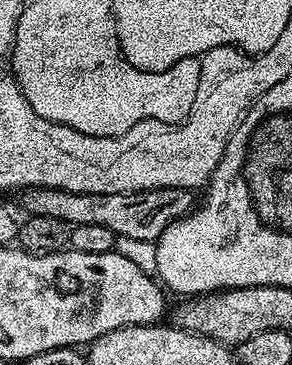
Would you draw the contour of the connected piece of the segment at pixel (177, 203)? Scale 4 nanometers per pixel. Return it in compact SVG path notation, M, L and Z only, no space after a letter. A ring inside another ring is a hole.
M32 188L25 193L26 212L31 216L43 216L44 218L60 218L60 222L71 226L105 226L112 230L115 237L140 238L141 240L157 241L172 222L176 222L181 216L187 216L195 207L196 196L189 188L157 188L156 190L144 190L143 192L129 192L128 194L72 194L70 190L56 190L55 188Z

